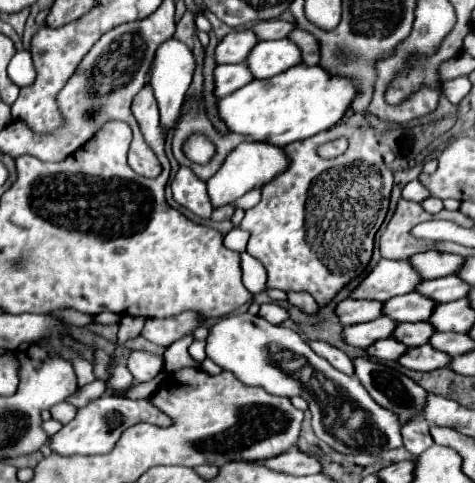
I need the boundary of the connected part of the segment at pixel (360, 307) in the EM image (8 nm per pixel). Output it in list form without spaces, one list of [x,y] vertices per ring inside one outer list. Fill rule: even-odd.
[[[344,299],[336,307],[336,315],[342,325],[356,325],[378,319],[382,315],[384,303],[378,301],[360,301],[360,299]]]

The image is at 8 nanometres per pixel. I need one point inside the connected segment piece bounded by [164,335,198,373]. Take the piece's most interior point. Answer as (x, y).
(176, 357)

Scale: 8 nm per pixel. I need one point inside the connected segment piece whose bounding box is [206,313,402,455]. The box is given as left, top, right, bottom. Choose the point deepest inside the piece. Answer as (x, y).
(344, 416)

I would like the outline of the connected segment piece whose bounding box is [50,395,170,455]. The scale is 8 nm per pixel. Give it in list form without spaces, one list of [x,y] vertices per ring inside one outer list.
[[[102,395],[94,401],[90,401],[88,405],[80,407],[76,417],[66,423],[54,437],[52,437],[52,451],[58,455],[100,455],[100,453],[108,453],[116,441],[120,439],[120,435],[136,425],[136,423],[150,423],[150,425],[160,425],[160,427],[168,427],[170,419],[160,413],[150,399],[142,399],[142,401],[132,401],[132,399],[124,399],[124,397],[112,397],[112,395]]]

